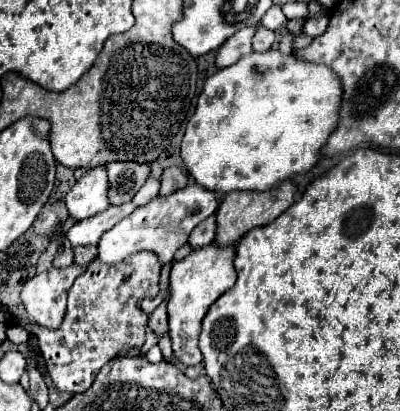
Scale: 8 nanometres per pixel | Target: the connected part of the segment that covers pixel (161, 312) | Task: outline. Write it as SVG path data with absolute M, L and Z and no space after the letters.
M166 295L166 299L156 307L156 311L150 317L150 327L156 331L156 335L166 333L166 327L168 327L168 319L166 319L166 303L168 303L168 297L170 295Z

